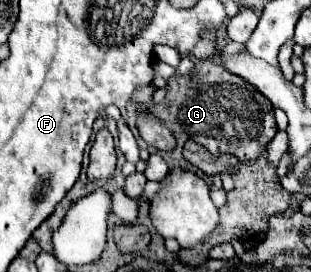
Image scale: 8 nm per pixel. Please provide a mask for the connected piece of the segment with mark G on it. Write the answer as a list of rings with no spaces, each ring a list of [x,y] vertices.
[[[198,62],[198,64],[194,64],[194,68],[190,72],[194,72],[194,78],[196,78],[194,84],[186,78],[186,74],[168,78],[166,96],[160,104],[154,104],[154,100],[152,100],[152,94],[156,90],[152,84],[134,90],[132,100],[126,108],[126,120],[137,140],[139,149],[147,150],[150,154],[155,153],[155,148],[142,140],[136,127],[138,110],[142,107],[152,114],[156,114],[176,136],[176,148],[172,152],[162,155],[169,168],[196,170],[190,162],[184,160],[182,155],[186,140],[194,140],[194,142],[202,144],[212,156],[228,154],[228,156],[238,158],[240,162],[258,158],[262,148],[278,132],[272,104],[260,92],[256,92],[250,84],[246,84],[242,78],[232,76],[218,64]]]

